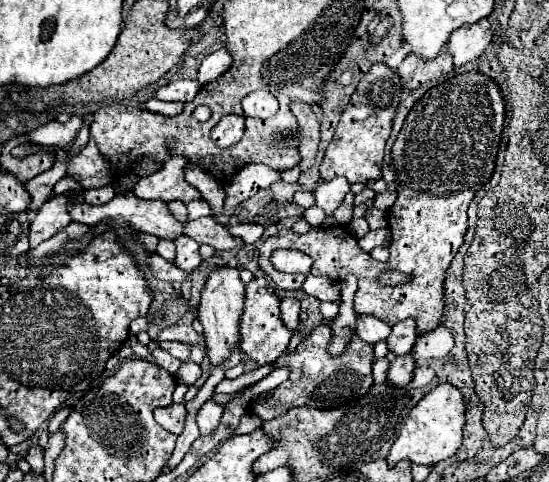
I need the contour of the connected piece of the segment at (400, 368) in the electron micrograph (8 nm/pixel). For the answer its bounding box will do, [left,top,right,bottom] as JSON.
[388,354,416,386]

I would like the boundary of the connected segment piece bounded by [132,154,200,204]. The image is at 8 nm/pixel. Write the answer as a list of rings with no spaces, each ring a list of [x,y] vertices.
[[[170,154],[168,162],[158,172],[140,178],[132,192],[144,200],[162,200],[162,202],[182,200],[184,204],[188,204],[190,200],[200,198],[200,192],[184,180],[182,174],[184,166],[186,166],[184,156]]]

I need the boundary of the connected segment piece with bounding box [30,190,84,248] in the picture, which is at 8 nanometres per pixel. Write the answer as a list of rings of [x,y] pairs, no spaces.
[[[80,190],[54,196],[50,202],[46,202],[30,224],[30,246],[36,248],[40,242],[64,230],[72,222],[68,204],[80,204],[80,202],[84,202]]]

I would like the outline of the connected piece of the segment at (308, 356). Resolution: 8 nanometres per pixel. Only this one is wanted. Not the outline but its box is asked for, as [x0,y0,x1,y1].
[250,326,374,420]

